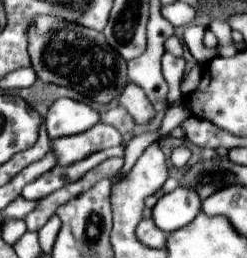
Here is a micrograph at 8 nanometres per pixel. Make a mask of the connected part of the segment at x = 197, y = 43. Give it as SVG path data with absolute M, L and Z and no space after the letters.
M189 25L185 29L185 45L191 51L191 55L199 61L205 63L209 59L215 57L215 49L205 49L203 45L203 35L205 35L205 27L197 27L197 25Z

